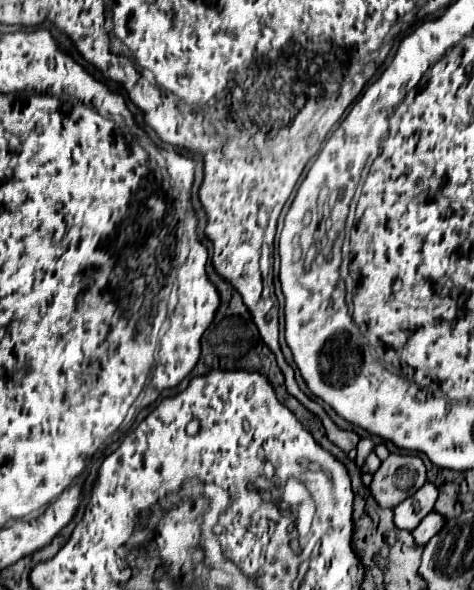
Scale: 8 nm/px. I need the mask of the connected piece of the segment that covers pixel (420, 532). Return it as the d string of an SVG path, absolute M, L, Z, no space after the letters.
M429 513L429 517L425 517L425 521L421 521L421 525L417 525L417 529L413 529L413 539L415 545L425 545L445 523L443 517L437 517L437 513Z

